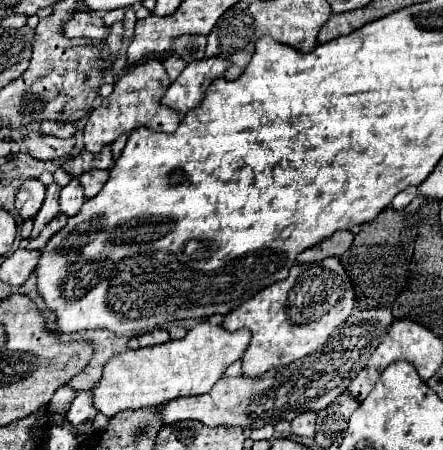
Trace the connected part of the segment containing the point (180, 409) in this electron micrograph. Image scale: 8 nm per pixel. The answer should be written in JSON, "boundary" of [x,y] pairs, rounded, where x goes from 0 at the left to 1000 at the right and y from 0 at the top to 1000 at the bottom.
{"boundary":[[[880,684],[804,689],[786,702],[781,720],[767,720],[749,738],[718,782],[650,813],[619,818],[587,840],[501,840],[470,876],[384,889],[361,911],[361,938],[379,947],[411,933],[447,933],[470,951],[591,951],[637,933],[659,938],[673,916],[722,916],[781,871],[790,844],[831,809],[885,711],[889,702]]]}

